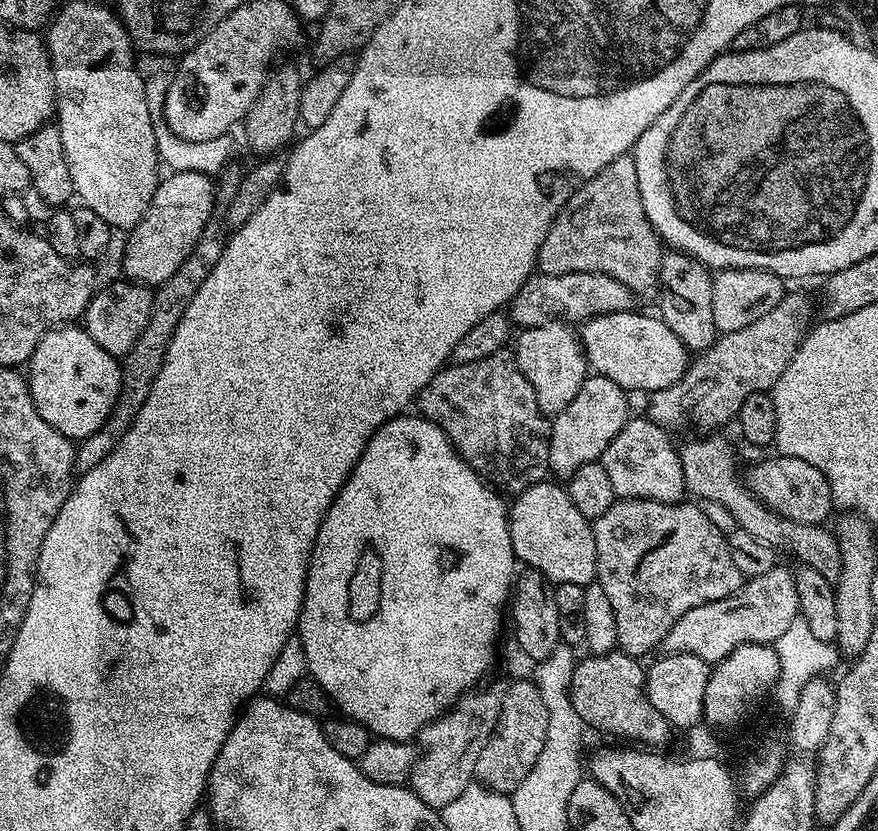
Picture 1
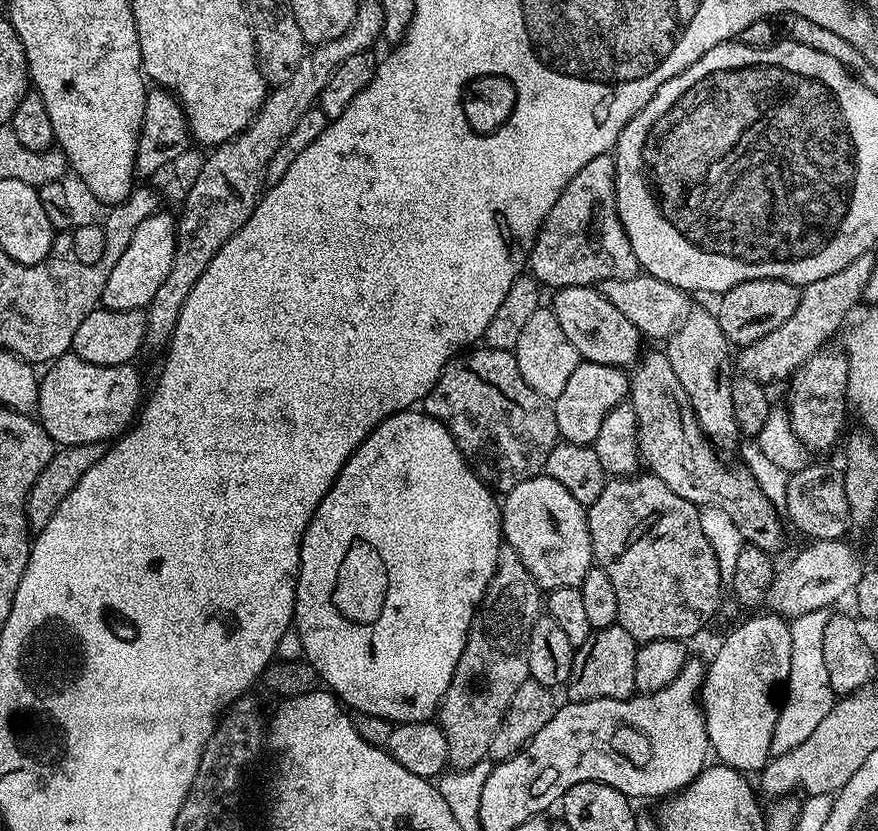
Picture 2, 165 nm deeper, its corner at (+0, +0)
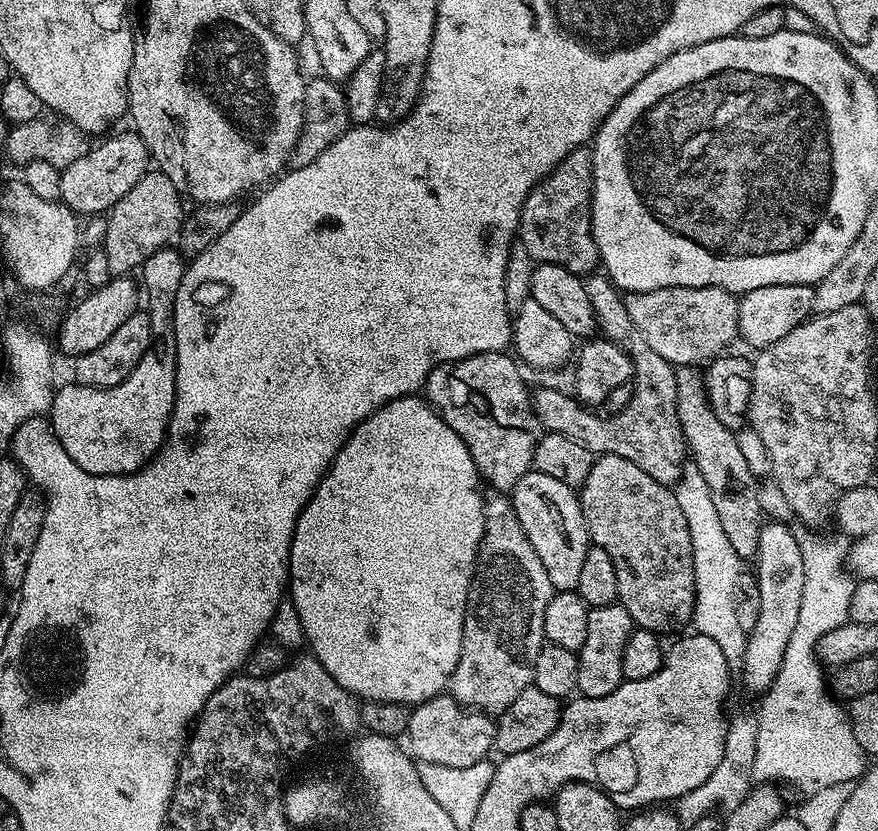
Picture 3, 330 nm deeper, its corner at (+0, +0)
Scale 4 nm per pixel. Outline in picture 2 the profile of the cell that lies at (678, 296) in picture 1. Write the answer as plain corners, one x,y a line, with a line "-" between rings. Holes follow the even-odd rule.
693,307
668,337
666,351
704,433
717,449
735,449
741,434
734,418
734,398
730,398
734,356
728,353
730,345
715,311

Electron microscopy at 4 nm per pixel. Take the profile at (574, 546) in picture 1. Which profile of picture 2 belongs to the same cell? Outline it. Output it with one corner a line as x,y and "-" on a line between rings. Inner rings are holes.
541,474
526,482
518,482
518,486
514,486
514,490
510,490
503,497
500,526
507,547
512,548
518,554
518,558
522,558
522,566
530,570
541,589
551,590
558,586
579,588
582,578
586,578
586,574
594,567
592,539
585,505
580,504
578,498
570,494
570,490
564,489
559,482
554,482
554,478

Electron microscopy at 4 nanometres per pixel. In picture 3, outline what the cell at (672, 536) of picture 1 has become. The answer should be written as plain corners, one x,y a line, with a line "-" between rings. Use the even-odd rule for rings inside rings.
597,455
578,495
589,541
610,554
610,562
614,562
614,575
618,578
616,598
626,614
630,614
633,625
657,634
665,634
679,624
687,625
696,606
694,554
690,526
686,526
686,514
682,514
682,506
678,506
675,491
669,485
659,484
650,478
650,474
634,466
634,462
626,462
626,458

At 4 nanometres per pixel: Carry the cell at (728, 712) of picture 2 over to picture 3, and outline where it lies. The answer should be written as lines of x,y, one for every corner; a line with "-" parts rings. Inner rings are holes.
768,522
760,530
760,548
756,551
754,560
754,575
758,582
758,590
762,590
762,614
754,626
754,630
747,633
748,645
744,651
742,667
744,667
744,684
752,692
763,694
774,682
778,670
782,666
782,658
786,654
786,645
790,643
790,634
798,622
798,610
802,606
802,550
796,541
796,532
788,529
784,522

